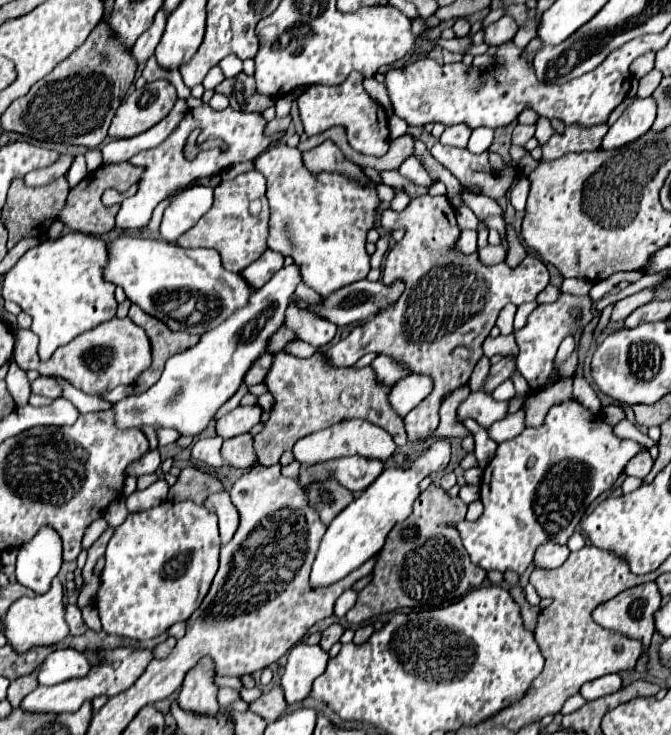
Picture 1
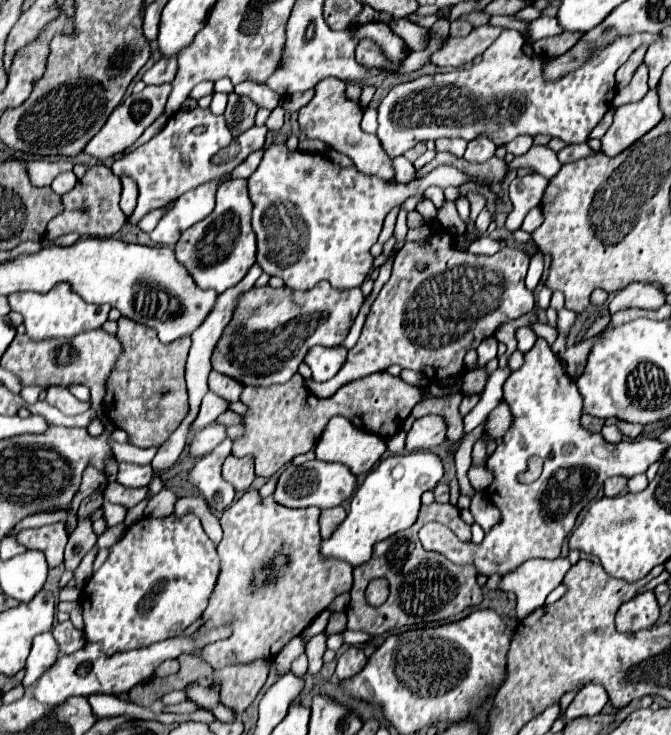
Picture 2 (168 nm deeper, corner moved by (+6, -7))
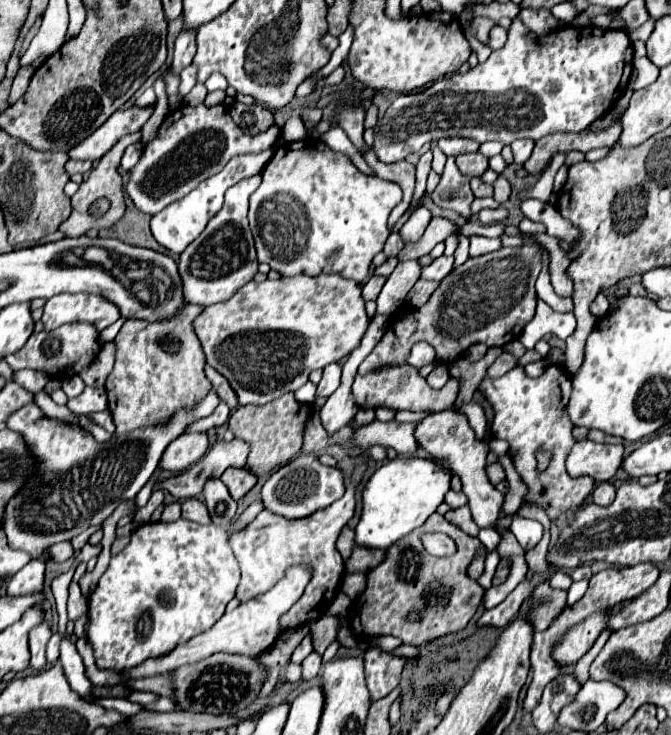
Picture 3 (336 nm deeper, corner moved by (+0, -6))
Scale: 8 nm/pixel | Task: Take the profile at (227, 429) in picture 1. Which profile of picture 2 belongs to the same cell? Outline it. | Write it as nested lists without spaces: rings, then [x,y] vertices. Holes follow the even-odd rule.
[[[213,422],[207,428],[199,430],[193,434],[191,442],[189,442],[189,456],[191,458],[203,458],[205,454],[209,454],[215,446],[221,444],[221,440],[225,440],[225,426]]]

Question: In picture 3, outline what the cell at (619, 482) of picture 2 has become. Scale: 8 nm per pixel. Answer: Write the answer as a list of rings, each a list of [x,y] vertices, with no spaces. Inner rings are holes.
[[[611,481],[599,483],[599,485],[595,487],[591,499],[593,499],[593,503],[597,503],[597,505],[609,505],[609,503],[613,503],[613,499],[615,499],[615,485],[613,485]]]

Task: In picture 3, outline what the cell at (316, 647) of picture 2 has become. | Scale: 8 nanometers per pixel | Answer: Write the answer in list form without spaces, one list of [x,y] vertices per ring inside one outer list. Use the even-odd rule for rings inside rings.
[[[311,653],[305,661],[303,661],[303,681],[311,681],[319,675],[321,671],[321,655],[319,653]]]

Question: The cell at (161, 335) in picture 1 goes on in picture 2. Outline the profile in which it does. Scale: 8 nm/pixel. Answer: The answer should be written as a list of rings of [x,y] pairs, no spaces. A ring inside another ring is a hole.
[[[119,318],[119,332],[117,338],[123,344],[123,356],[115,362],[115,372],[111,372],[107,380],[107,392],[103,398],[103,412],[107,418],[121,430],[127,432],[129,444],[139,446],[139,448],[149,448],[149,446],[161,446],[181,424],[181,420],[187,416],[189,406],[187,406],[187,388],[185,388],[185,360],[191,348],[191,338],[183,336],[171,344],[161,344],[159,338],[155,336],[155,330],[135,324],[129,318]]]

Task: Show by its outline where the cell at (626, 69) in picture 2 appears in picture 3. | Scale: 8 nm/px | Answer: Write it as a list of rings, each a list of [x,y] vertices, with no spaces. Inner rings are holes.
[[[648,19],[639,29],[635,30],[631,35],[630,39],[634,40],[641,40],[641,41],[646,41],[651,33],[653,32],[655,26],[655,20],[653,19]]]

